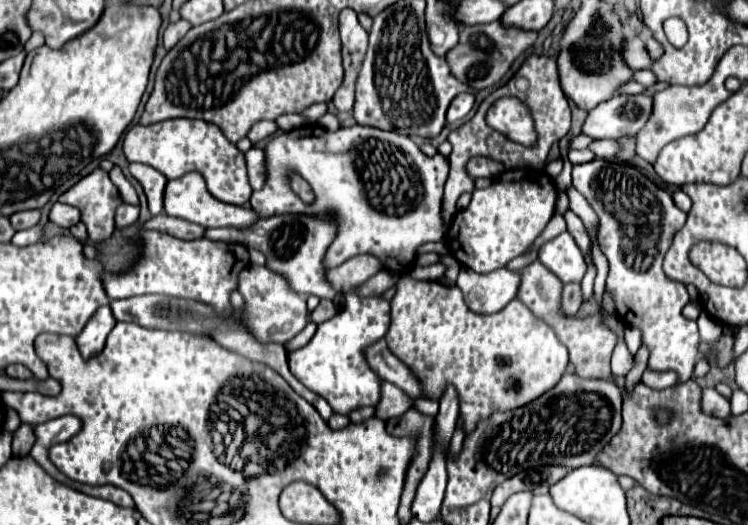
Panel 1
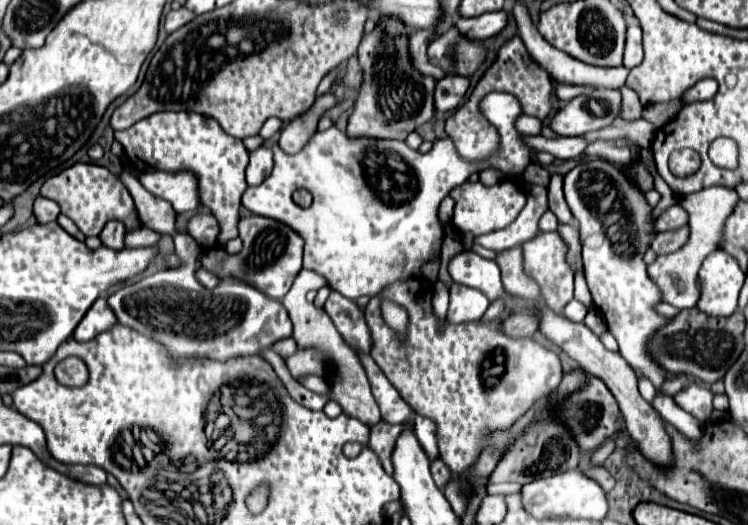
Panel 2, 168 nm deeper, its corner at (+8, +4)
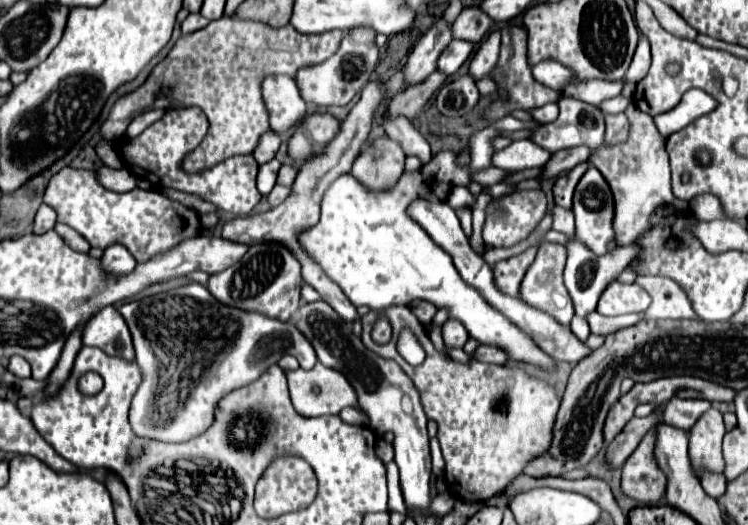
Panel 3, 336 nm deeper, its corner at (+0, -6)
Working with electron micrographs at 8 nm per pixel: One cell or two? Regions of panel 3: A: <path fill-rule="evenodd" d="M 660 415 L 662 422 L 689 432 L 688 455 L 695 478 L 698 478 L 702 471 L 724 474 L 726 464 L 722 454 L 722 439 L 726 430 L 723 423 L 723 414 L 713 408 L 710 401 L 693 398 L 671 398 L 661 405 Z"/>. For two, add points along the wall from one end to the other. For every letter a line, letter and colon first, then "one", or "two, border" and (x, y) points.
A: two, border (711, 405), (690, 427), (689, 432)

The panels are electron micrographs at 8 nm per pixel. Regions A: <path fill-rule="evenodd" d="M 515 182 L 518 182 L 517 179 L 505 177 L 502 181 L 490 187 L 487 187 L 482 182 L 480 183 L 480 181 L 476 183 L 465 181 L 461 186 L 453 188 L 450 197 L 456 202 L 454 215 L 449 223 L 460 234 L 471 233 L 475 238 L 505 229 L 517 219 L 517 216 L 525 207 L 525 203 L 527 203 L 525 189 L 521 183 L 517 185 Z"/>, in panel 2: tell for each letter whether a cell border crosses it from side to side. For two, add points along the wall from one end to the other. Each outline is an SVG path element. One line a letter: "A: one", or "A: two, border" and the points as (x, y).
A: one

